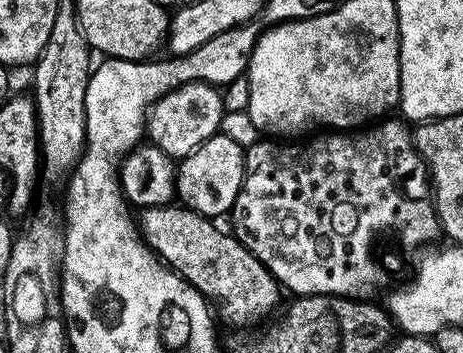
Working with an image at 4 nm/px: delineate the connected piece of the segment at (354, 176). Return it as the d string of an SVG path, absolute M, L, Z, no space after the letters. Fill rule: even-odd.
M384 117L363 129L332 129L327 133L316 133L303 141L273 141L264 137L247 148L244 152L244 180L238 193L236 203L232 206L230 220L231 230L237 241L246 248L280 284L288 287L293 296L301 295L342 295L349 299L367 300L375 293L376 287L384 287L400 271L404 263L404 255L416 251L419 247L427 248L436 238L441 238L440 218L436 215L436 201L432 194L432 184L428 167L418 153L414 131L403 118Z

